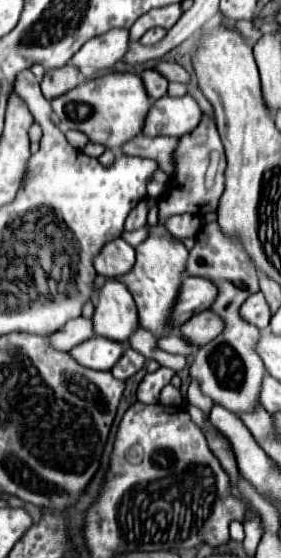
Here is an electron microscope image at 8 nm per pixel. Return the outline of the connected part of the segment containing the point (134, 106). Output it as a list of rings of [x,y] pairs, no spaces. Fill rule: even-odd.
[[[112,72],[86,80],[74,90],[52,98],[50,104],[64,130],[80,130],[90,138],[90,142],[104,144],[110,150],[118,150],[124,142],[140,134],[146,112],[150,108],[150,98],[140,76],[130,72]]]

